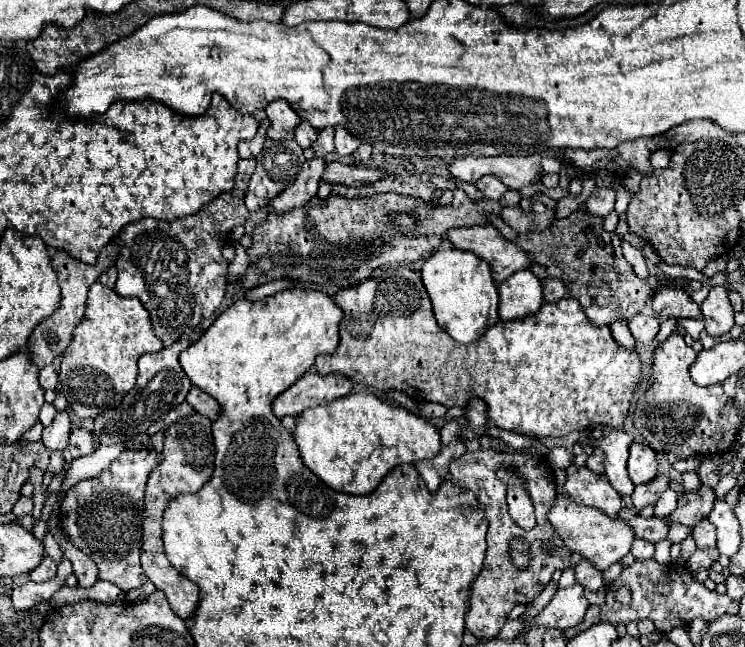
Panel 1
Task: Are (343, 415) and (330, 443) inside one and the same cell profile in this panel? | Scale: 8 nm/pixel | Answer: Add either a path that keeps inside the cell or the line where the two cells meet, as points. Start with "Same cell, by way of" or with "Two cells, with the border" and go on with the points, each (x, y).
Same cell, by way of (335, 429), (331, 443)

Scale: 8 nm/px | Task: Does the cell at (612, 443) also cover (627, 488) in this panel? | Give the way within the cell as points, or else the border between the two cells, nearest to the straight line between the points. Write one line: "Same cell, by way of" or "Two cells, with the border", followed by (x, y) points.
Same cell, by way of (618, 466)

